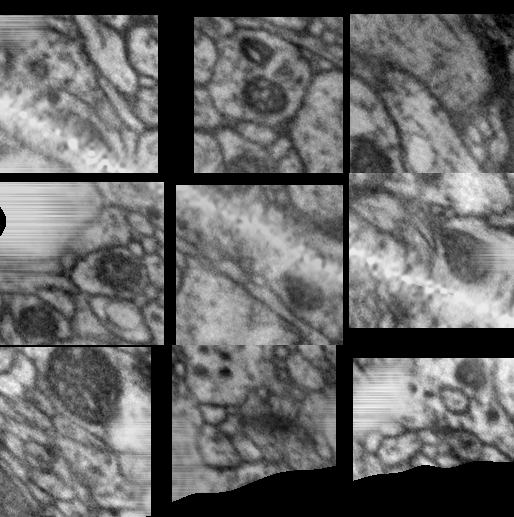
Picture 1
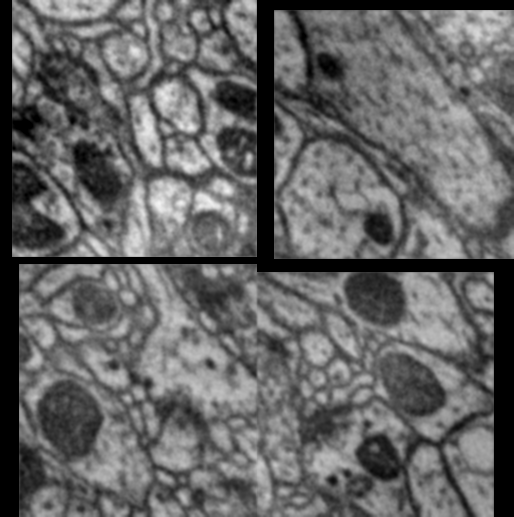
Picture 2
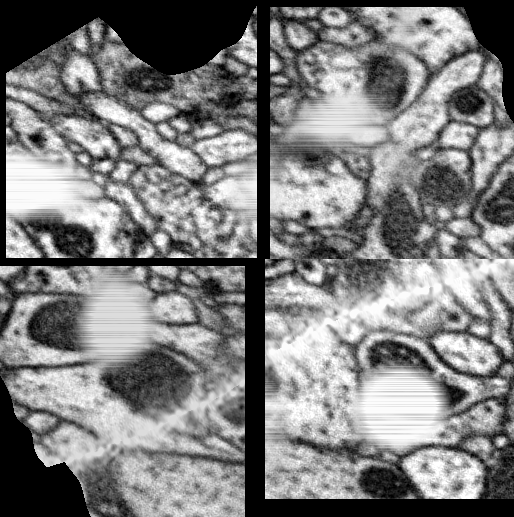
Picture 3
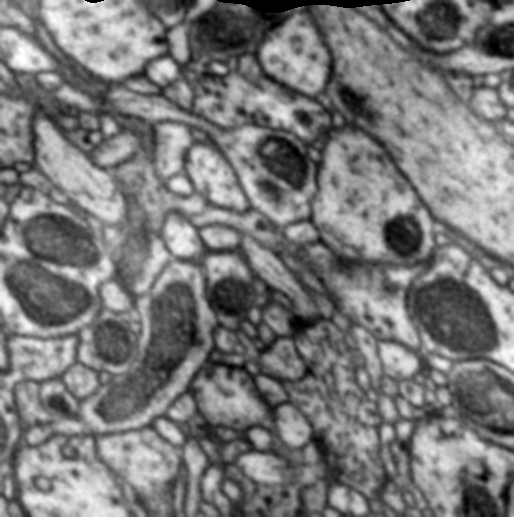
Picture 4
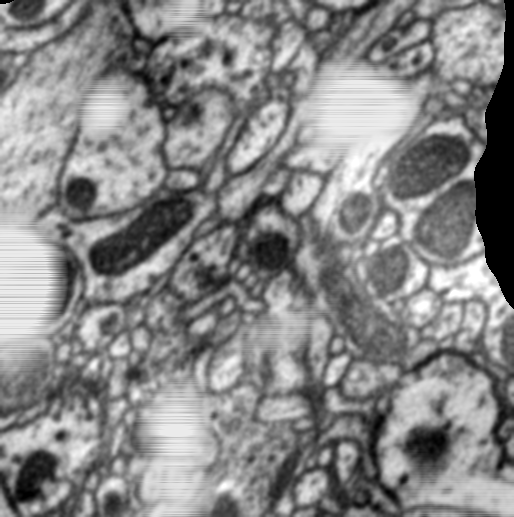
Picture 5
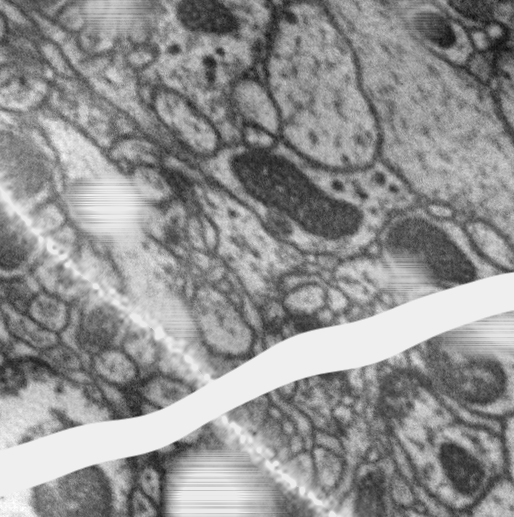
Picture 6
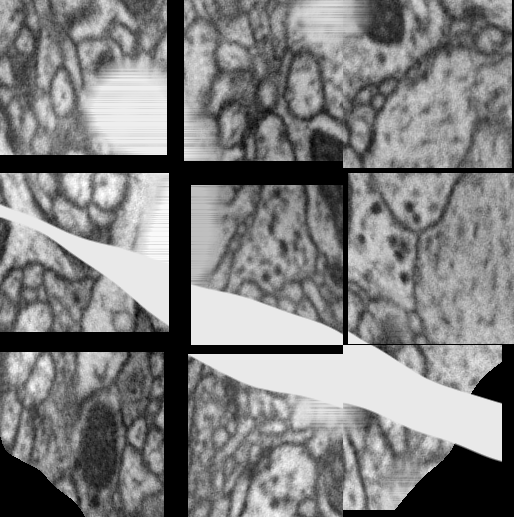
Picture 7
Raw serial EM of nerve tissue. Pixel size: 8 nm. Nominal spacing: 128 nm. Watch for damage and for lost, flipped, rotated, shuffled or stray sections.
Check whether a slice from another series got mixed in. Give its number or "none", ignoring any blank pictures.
none

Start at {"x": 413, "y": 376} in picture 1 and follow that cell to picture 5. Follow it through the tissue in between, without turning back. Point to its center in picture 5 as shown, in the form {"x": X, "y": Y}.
{"x": 42, "y": 463}

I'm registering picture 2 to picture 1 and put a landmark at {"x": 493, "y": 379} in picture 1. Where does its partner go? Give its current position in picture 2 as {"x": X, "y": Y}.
{"x": 396, "y": 467}

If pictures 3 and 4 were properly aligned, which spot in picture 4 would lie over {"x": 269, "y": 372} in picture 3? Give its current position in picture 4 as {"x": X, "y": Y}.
{"x": 388, "y": 243}

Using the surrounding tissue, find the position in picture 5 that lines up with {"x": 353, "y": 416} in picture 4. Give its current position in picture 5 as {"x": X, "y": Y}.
{"x": 157, "y": 376}

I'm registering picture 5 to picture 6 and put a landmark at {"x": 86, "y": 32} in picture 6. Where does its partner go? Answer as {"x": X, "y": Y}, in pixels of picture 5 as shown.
{"x": 339, "y": 46}

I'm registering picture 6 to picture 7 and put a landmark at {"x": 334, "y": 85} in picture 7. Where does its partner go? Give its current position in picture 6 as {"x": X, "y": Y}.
{"x": 215, "y": 114}

